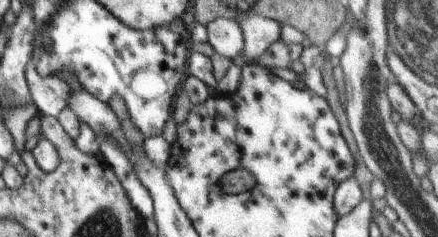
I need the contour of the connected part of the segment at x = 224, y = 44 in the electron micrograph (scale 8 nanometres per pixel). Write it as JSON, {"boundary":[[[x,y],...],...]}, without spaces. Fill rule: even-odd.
{"boundary":[[[218,17],[206,25],[206,28],[208,42],[215,52],[232,60],[240,55],[245,47],[245,39],[243,39],[243,31],[237,23],[237,18]]]}

